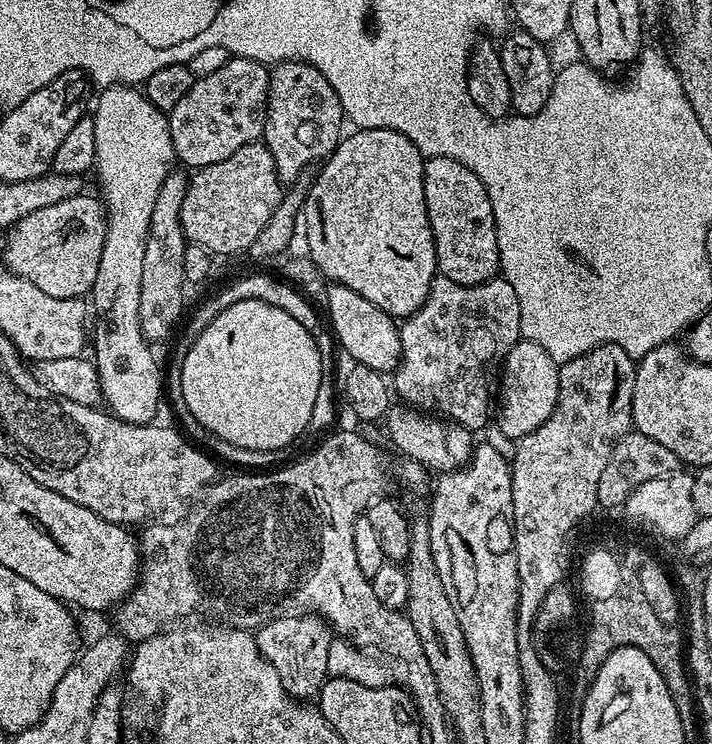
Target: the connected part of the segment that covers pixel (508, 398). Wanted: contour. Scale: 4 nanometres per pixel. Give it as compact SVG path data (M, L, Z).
M521 339L510 350L501 365L498 382L498 400L502 402L498 412L497 429L513 441L518 441L526 434L533 433L540 425L544 425L558 400L558 382L560 381L560 365L538 343Z

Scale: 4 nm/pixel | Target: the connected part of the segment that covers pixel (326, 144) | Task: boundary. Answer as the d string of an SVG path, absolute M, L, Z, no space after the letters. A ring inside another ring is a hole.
M284 60L271 69L268 77L268 114L264 118L264 135L262 142L274 154L274 166L280 175L281 185L288 186L291 180L300 176L300 171L307 164L323 162L332 155L333 150L340 145L342 131L340 127L346 124L346 117L342 110L342 102L338 102L338 94L326 78L309 64L300 60Z

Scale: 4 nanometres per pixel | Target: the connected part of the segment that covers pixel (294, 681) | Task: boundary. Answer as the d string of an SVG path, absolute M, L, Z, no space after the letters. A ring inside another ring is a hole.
M304 614L301 620L280 620L273 618L268 623L255 629L254 635L258 650L278 670L278 678L282 678L282 686L288 695L300 702L308 702L319 697L320 688L329 679L326 666L326 654L330 654L330 646L334 633L321 617L315 614Z

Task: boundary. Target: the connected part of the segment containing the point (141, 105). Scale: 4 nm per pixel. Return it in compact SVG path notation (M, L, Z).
M109 84L101 87L100 97L95 97L94 111L91 113L94 122L94 154L96 162L94 165L94 177L100 183L99 199L102 201L106 213L108 225L106 226L106 238L102 246L102 258L98 262L98 278L94 278L94 286L90 293L90 308L94 313L94 332L96 328L96 356L94 355L94 363L98 378L100 379L100 394L103 403L106 405L107 411L115 416L117 420L124 421L125 424L151 424L157 419L156 407L160 404L160 396L162 400L162 368L156 365L156 356L152 353L153 345L145 340L140 323L138 322L138 301L142 295L142 258L146 254L146 238L150 230L150 214L154 214L154 202L158 198L158 190L162 186L162 182L166 182L166 178L174 171L174 165L177 163L176 151L174 150L174 142L170 138L170 126L165 112L158 110L158 106L154 106L154 102L150 102L148 97L144 95L139 87L130 84Z

